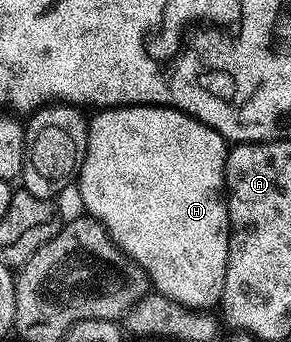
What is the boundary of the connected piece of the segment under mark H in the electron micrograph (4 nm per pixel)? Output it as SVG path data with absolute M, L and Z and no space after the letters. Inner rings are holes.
M113 106L103 108L87 128L87 148L77 171L83 209L107 230L107 236L140 266L150 285L170 302L207 310L223 296L229 256L231 221L225 201L229 143L204 122L170 106Z

